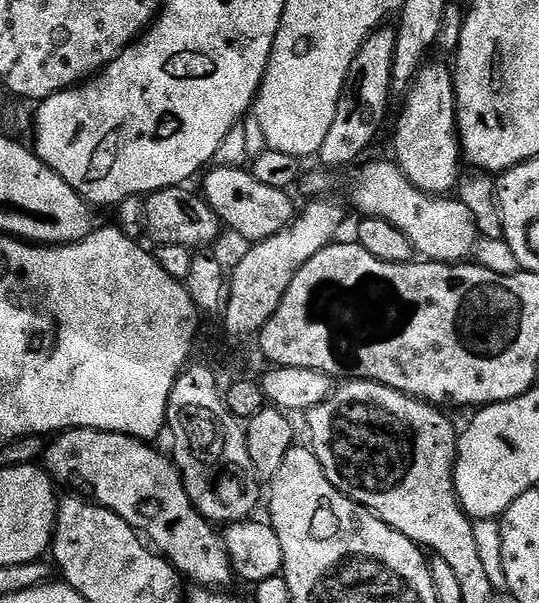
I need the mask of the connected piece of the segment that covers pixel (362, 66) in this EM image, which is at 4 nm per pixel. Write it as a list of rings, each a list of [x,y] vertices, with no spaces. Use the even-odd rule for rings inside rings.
[[[380,28],[370,35],[354,58],[343,96],[339,98],[333,125],[318,152],[318,159],[331,167],[345,166],[355,161],[375,140],[389,112],[393,99],[392,68],[393,52],[396,50],[395,30]]]

